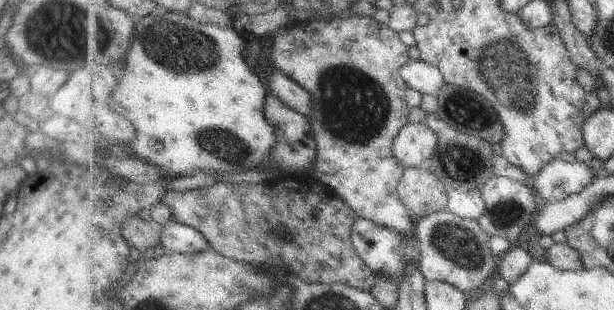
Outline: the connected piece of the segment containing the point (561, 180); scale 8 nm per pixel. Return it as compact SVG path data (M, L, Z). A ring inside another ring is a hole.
M557 157L532 177L531 185L535 194L542 196L547 204L551 204L583 192L594 178L589 164L577 160L569 163Z

